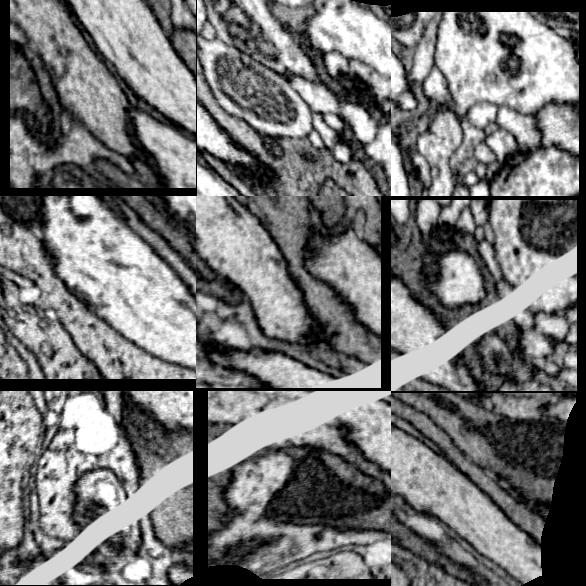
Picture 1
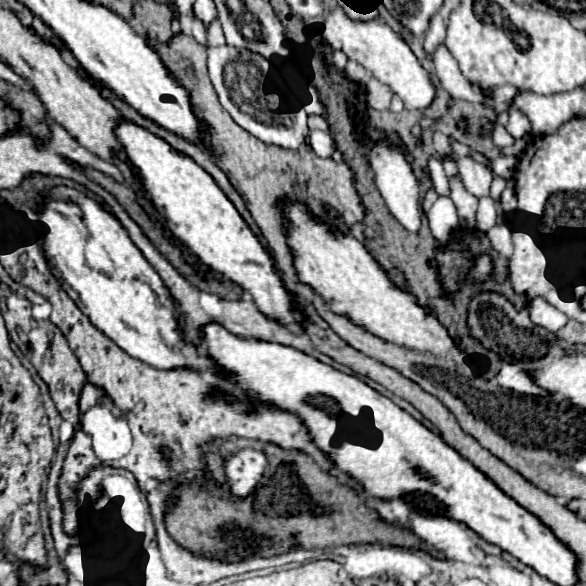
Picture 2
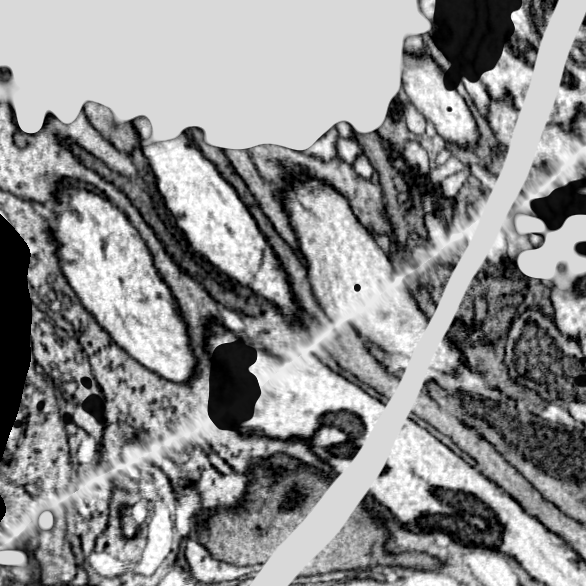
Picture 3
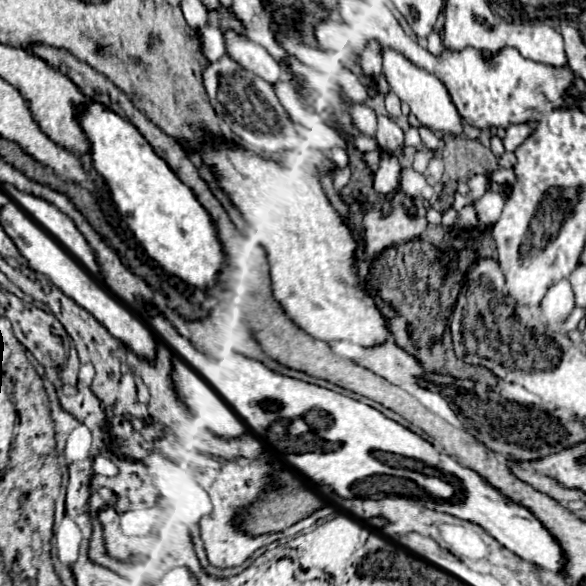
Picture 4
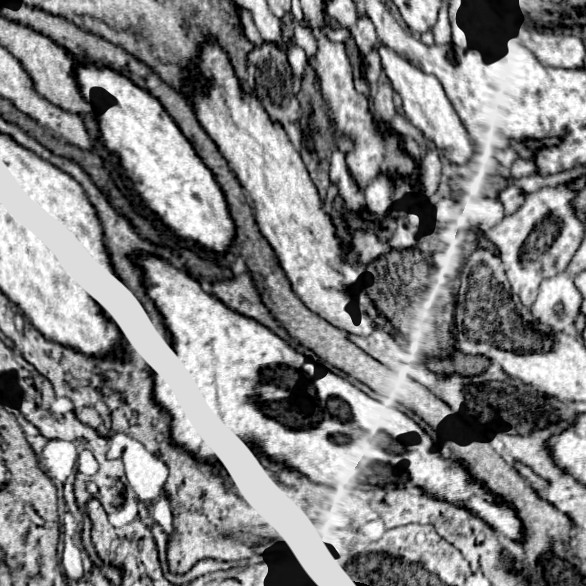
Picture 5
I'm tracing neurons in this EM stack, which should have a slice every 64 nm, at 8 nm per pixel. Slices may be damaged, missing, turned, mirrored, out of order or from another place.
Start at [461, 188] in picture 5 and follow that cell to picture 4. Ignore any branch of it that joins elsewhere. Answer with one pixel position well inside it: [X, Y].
[477, 184]

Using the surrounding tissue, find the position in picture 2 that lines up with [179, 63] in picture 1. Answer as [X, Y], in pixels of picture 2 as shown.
[181, 81]

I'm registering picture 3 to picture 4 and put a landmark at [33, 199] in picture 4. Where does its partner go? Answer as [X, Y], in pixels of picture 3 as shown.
[83, 187]

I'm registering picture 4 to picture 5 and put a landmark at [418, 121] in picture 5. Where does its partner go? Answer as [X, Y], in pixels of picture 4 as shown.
[422, 119]

